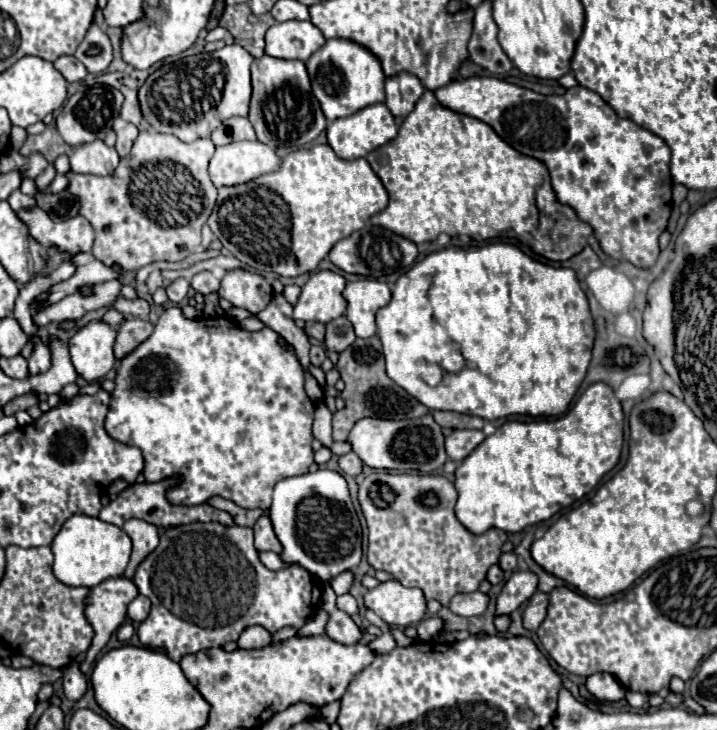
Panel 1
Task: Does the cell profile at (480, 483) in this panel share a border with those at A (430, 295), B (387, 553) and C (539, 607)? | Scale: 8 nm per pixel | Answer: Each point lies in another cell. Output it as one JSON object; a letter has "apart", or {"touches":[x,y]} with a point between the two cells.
{"A":{"touches":[554,416]},"B":{"touches":[463,524]},"C":"apart"}

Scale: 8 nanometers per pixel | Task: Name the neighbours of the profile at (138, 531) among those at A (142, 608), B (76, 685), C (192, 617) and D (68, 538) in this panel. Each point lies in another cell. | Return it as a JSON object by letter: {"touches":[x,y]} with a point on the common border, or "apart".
{"A":"apart","B":"apart","C":{"touches":[145,557]},"D":{"touches":[130,548]}}

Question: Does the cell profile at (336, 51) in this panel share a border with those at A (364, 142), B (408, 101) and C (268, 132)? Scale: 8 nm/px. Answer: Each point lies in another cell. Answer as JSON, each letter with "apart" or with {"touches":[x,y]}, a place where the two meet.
{"A":{"touches":[356,111]},"B":{"touches":[384,89]},"C":{"touches":[313,94]}}

